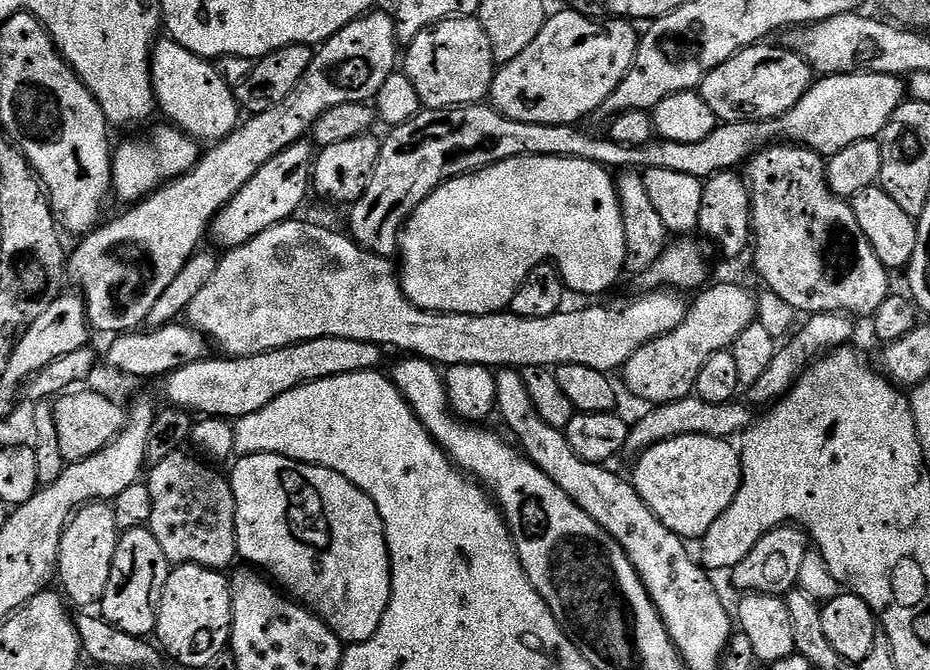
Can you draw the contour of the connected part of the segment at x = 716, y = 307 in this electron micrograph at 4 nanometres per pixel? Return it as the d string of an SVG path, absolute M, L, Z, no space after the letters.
M714 284L705 287L696 301L691 301L678 327L646 342L646 346L639 348L624 364L625 386L638 399L645 400L645 405L665 404L693 395L698 374L702 374L706 361L714 354L731 349L738 334L742 334L746 326L757 323L755 295L751 296L740 284Z

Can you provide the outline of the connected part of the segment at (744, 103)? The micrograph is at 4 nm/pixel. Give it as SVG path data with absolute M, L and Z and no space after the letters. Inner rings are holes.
M761 42L734 54L722 66L710 70L699 86L706 106L714 110L717 121L741 124L747 120L774 120L786 114L814 83L812 68L787 46L771 48Z

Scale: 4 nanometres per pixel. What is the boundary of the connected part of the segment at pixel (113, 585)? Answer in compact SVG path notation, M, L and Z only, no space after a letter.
M147 527L131 528L123 533L110 566L110 582L106 582L104 597L98 605L99 615L126 634L151 637L156 631L156 615L169 571L168 558Z

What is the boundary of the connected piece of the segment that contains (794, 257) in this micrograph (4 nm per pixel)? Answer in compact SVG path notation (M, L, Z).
M777 142L767 148L763 148L761 152L757 152L750 160L747 161L746 183L748 186L748 197L752 203L752 240L754 241L754 252L756 248L756 272L764 279L763 287L769 292L778 294L778 298L782 298L782 302L789 304L797 314L813 314L813 313L845 313L849 317L870 318L878 310L878 306L882 306L882 302L886 302L886 298L893 291L892 280L889 269L882 266L882 262L878 262L878 254L874 254L874 250L870 246L870 242L866 242L866 234L862 234L862 226L858 226L858 218L854 218L854 210L851 203L847 199L836 196L832 193L832 188L828 185L828 169L826 167L825 157L819 156L814 150L802 148L798 144L791 142Z

